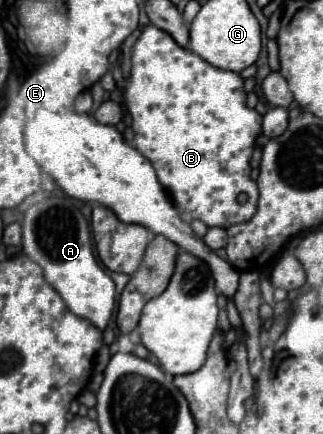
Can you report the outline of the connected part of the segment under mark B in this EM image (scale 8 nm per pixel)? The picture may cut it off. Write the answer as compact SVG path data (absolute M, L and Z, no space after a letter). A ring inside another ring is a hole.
M146 25L132 47L132 73L124 101L132 115L134 143L136 149L154 165L158 181L170 193L186 223L200 219L208 227L226 227L248 221L254 215L258 189L250 179L250 157L254 141L262 131L262 115L246 107L242 85L244 81L238 73L212 67L190 49L178 47L168 33L154 25ZM240 193L248 195L246 203L238 203Z

